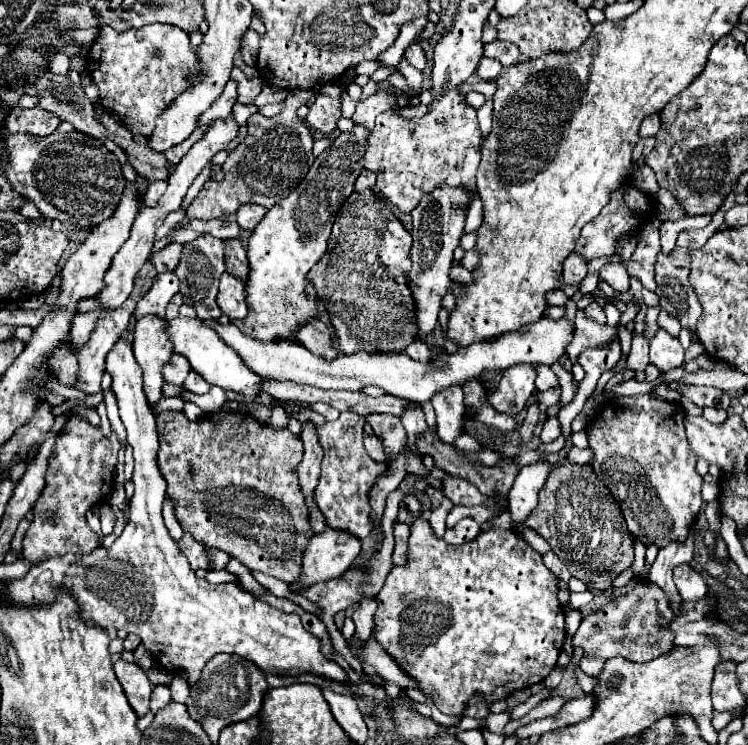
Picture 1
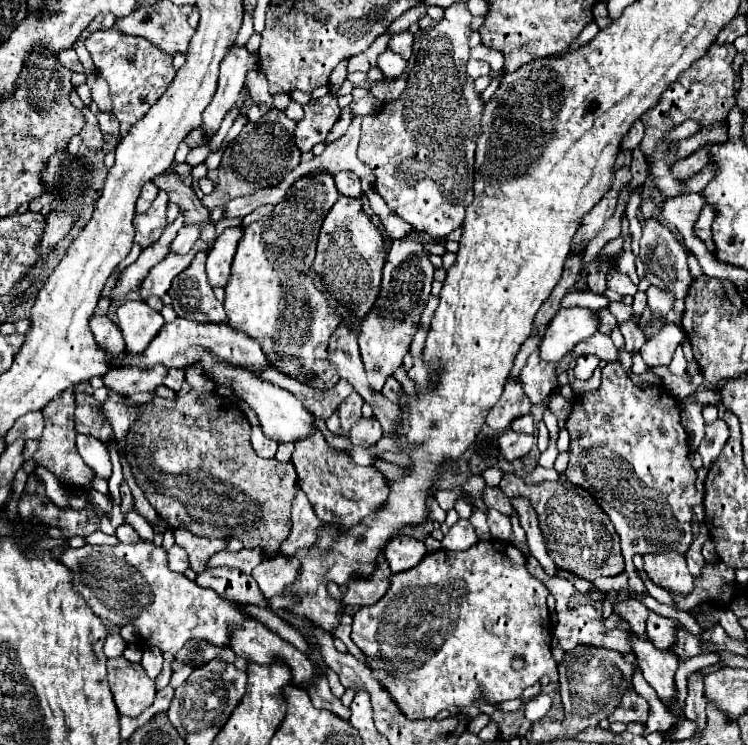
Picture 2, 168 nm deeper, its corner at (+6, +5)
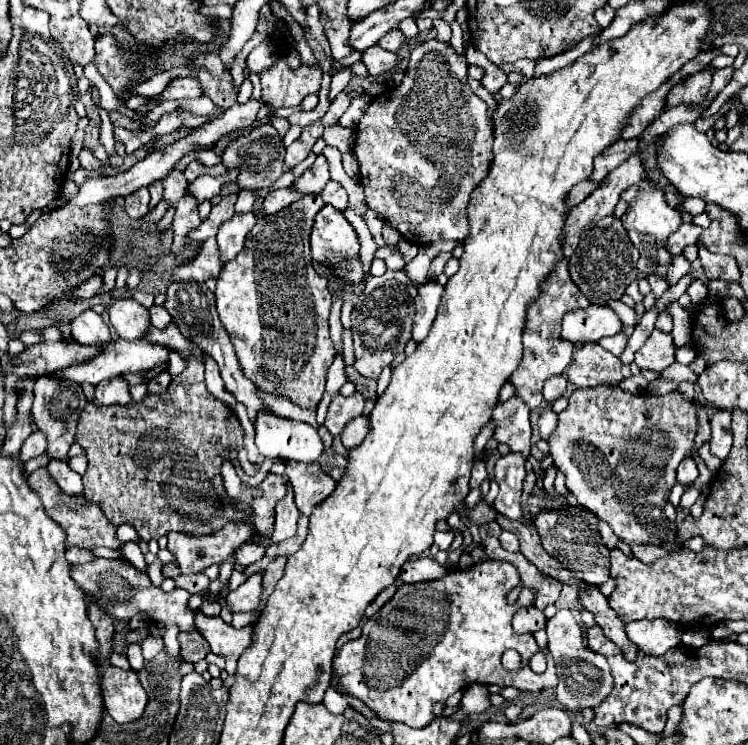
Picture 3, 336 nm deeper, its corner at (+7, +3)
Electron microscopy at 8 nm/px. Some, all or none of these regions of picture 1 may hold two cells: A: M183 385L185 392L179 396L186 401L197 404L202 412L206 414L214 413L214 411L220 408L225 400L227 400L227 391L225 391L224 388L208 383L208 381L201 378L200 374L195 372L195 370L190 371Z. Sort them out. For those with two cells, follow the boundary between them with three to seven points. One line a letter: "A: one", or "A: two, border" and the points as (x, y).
A: two, border (213, 386), (204, 393), (198, 394), (185, 390)

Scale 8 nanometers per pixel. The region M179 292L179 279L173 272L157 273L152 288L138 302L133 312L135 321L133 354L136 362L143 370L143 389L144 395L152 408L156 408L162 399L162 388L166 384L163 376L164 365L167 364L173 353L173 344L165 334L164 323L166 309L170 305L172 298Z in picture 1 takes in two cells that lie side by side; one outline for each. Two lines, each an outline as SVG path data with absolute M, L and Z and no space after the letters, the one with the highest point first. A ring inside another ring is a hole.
M173 272L157 273L155 282L152 288L138 302L136 309L133 312L134 321L138 321L139 318L143 318L146 315L152 315L152 317L165 319L166 309L170 305L172 298L179 292L179 279Z
M146 315L135 321L133 354L143 370L144 395L152 408L162 399L162 388L166 384L164 365L173 353L173 344L164 329L165 319Z

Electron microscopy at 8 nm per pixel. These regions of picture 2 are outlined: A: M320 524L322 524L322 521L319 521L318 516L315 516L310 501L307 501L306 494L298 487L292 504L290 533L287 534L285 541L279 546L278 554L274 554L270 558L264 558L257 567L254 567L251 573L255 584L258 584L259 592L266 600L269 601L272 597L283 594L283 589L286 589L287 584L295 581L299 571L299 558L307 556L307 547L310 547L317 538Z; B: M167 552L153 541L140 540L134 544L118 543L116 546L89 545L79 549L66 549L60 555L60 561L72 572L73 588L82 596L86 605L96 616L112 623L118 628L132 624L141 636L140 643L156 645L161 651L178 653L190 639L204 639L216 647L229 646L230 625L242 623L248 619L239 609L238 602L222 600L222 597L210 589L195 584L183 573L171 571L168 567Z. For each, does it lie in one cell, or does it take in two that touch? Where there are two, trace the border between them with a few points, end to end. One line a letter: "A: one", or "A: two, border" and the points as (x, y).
A: two, border (306, 548), (304, 547), (291, 559), (285, 559), (278, 555)
B: one

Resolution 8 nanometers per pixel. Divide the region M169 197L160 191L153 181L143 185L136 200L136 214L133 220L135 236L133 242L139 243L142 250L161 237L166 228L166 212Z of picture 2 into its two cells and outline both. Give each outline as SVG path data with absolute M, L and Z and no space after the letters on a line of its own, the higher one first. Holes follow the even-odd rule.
M153 181L146 182L141 189L138 199L136 200L136 214L145 213L145 211L151 207L152 202L156 199L158 193L159 189L154 185Z
M160 191L151 207L145 213L135 214L133 226L135 236L133 242L139 243L142 250L161 237L166 228L166 212L169 204L169 197L166 191Z

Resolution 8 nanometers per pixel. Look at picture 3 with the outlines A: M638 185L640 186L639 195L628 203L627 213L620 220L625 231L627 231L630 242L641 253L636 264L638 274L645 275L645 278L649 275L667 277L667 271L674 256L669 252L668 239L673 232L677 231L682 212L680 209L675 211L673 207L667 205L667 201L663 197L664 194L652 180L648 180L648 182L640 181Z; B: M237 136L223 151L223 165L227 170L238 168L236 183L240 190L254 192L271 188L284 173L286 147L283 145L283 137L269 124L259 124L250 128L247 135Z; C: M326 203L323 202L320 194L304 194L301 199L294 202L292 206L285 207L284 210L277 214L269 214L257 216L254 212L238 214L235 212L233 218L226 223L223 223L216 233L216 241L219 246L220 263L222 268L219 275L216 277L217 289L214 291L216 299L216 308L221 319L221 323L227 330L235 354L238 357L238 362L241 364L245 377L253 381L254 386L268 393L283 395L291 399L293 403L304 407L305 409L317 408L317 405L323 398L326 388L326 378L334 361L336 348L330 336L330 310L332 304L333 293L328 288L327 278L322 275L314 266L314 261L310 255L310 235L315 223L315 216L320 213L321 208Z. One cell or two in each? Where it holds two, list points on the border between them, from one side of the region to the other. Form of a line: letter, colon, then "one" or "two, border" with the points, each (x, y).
A: one
B: one
C: two, border (257, 216), (254, 225), (244, 238), (240, 251), (222, 266)

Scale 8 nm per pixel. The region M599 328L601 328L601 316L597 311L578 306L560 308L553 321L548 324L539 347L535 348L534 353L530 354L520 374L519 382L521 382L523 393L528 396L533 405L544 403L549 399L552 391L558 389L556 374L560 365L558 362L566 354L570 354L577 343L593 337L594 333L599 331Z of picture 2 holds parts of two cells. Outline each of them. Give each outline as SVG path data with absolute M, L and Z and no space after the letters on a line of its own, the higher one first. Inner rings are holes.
M578 306L560 308L541 338L540 357L559 362L577 343L593 337L599 328L601 316L597 311Z
M539 348L534 349L520 374L519 382L523 393L528 396L533 405L544 403L552 391L558 389L556 371L558 361L546 361L540 357Z

